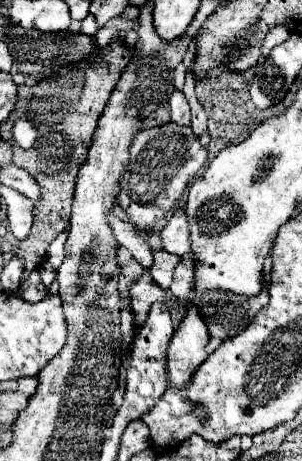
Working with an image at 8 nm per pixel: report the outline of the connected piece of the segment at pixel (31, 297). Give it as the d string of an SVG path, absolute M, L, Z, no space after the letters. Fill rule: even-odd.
M35 269L25 281L21 282L19 295L29 303L38 303L45 297L47 289L41 283L40 272Z

